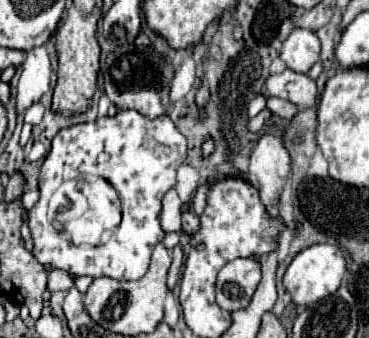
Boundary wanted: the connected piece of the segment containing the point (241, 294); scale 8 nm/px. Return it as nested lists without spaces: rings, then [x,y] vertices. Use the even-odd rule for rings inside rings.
[[[233,259],[217,277],[217,303],[225,311],[247,307],[257,283],[261,281],[261,265],[257,259]]]

